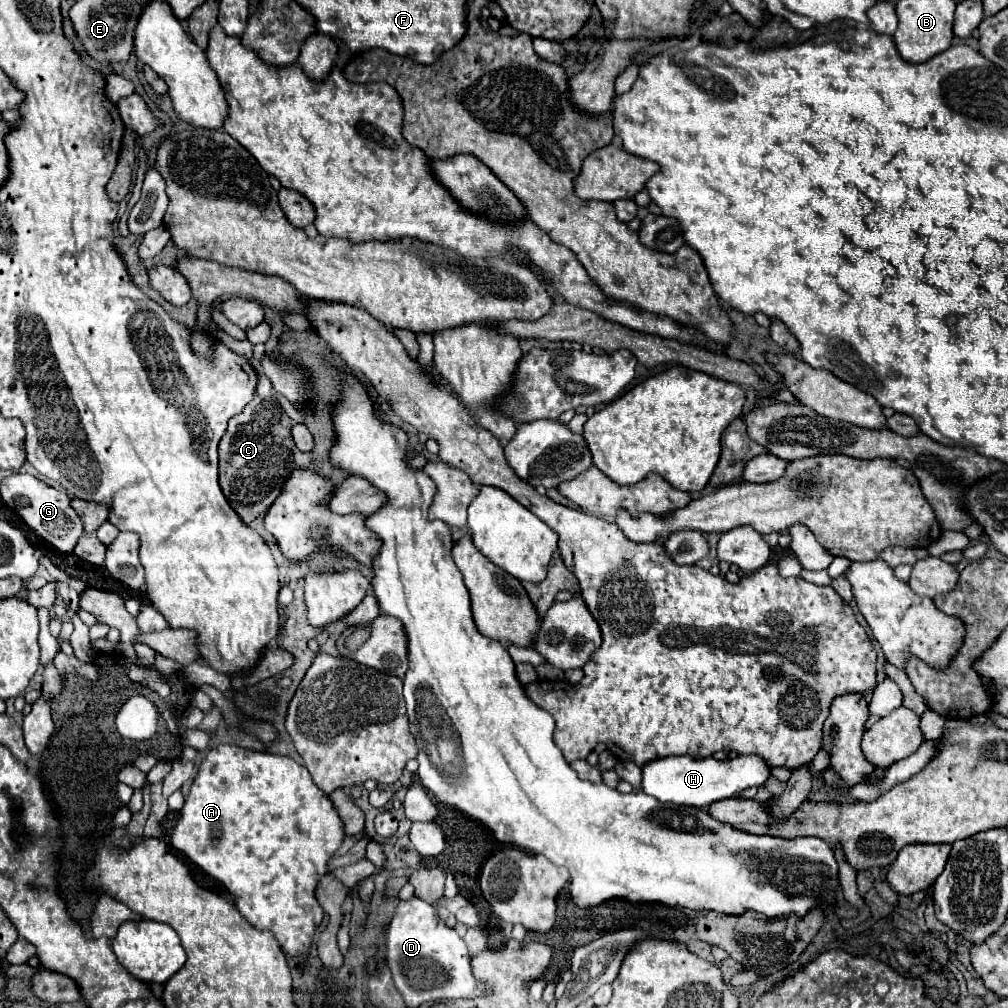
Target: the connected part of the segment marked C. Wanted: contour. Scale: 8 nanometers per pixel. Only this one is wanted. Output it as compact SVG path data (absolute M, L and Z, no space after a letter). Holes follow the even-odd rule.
M257 397L245 411L229 421L229 427L219 441L219 485L225 499L237 511L241 521L249 525L263 515L281 491L285 477L295 467L313 463L311 453L301 453L291 439L293 421L281 409L279 401ZM257 407L257 415L255 415ZM293 465L293 467L291 467Z

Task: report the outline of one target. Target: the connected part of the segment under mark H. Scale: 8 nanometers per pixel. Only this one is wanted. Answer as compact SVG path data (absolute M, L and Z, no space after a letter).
M671 755L663 759L655 759L643 767L643 791L655 797L661 803L675 803L675 805L695 805L703 807L727 797L735 797L743 789L763 785L771 775L769 765L751 755L737 755L735 759L715 759L715 757L691 757L691 755Z

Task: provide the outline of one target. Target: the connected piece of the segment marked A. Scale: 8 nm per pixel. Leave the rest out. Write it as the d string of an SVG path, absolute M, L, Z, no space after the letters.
M217 745L205 755L197 769L197 777L171 833L171 845L185 853L207 875L217 877L231 893L239 913L253 927L273 931L283 951L301 963L323 919L323 909L315 899L315 887L327 873L327 863L343 843L343 837L343 823L333 803L317 789L309 771L297 761L235 745Z

